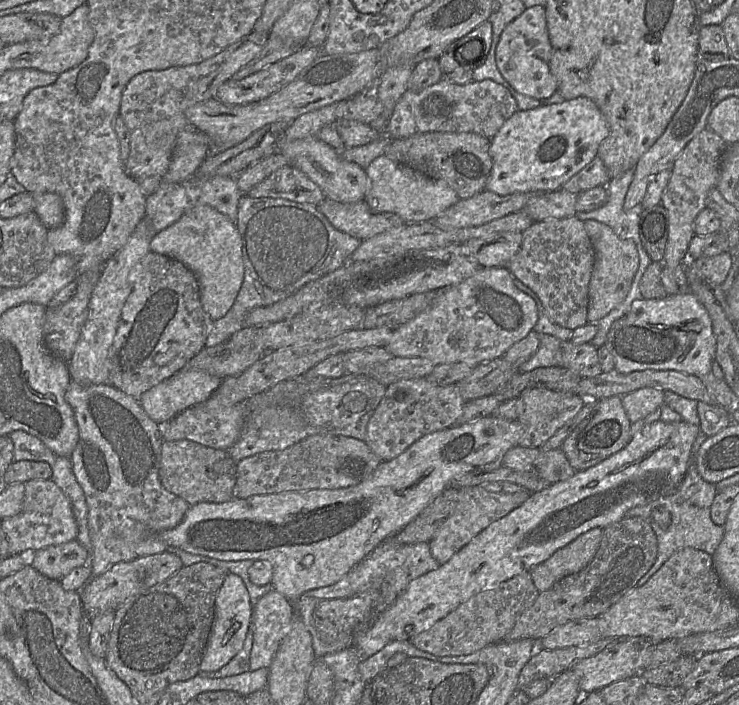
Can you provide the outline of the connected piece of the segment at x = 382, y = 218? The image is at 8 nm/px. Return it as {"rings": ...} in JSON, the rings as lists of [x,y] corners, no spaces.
{"rings":[[[325,197],[318,208],[336,229],[360,240],[404,224],[397,214],[375,212],[364,200],[357,203],[340,203]]]}

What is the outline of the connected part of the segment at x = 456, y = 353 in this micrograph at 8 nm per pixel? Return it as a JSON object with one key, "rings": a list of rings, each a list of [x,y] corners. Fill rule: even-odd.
{"rings":[[[482,267],[476,273],[466,278],[462,282],[436,291],[438,291],[437,297],[429,309],[418,314],[415,318],[411,319],[405,324],[394,329],[393,336],[390,342],[386,345],[386,349],[390,352],[392,357],[427,358],[432,361],[435,366],[440,364],[463,362],[475,368],[479,364],[503,357],[506,351],[512,345],[525,338],[532,330],[534,330],[534,327],[538,320],[537,305],[535,300],[533,300],[531,296],[527,295],[515,286],[514,276],[506,267]]]}

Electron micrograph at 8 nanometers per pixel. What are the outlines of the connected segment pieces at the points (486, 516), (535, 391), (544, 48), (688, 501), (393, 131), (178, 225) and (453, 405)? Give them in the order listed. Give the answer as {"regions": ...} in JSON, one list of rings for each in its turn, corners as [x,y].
{"regions":[[[[480,485],[455,489],[459,489],[459,500],[456,508],[442,523],[430,541],[431,554],[439,565],[449,561],[455,553],[467,545],[480,532],[521,506],[531,495],[531,492],[526,489],[512,494],[493,493],[486,491]]],[[[542,387],[528,388],[521,393],[519,398],[522,400],[522,413],[517,420],[524,426],[525,433],[519,440],[518,446],[527,448],[542,446],[576,416],[587,400],[577,394],[560,393]]],[[[534,5],[510,22],[502,31],[496,47],[496,66],[505,80],[519,93],[545,100],[558,92],[555,77],[550,71],[550,44],[545,6]]],[[[700,431],[696,437],[688,460],[688,467],[679,489],[670,496],[660,497],[646,505],[637,506],[626,512],[625,517],[641,517],[651,519],[652,512],[658,508],[665,508],[671,516],[671,524],[668,529],[660,528],[654,521],[650,521],[651,527],[657,537],[657,558],[649,571],[638,581],[637,587],[644,586],[647,581],[661,568],[661,566],[678,550],[691,547],[705,551],[712,555],[720,544],[723,535],[723,526],[716,525],[710,517],[711,504],[716,496],[716,483],[705,481],[697,468],[697,453],[701,445],[708,438]]],[[[444,76],[423,90],[407,89],[394,107],[384,136],[401,139],[425,132],[473,132],[490,139],[517,110],[510,91],[490,79],[459,85]]],[[[208,205],[184,213],[175,223],[156,232],[150,252],[176,259],[190,269],[200,287],[200,300],[212,321],[222,318],[233,305],[243,282],[242,240],[229,217]]],[[[426,377],[398,380],[386,387],[368,422],[366,440],[363,442],[382,462],[389,461],[421,437],[456,425],[465,403],[456,384],[440,386]]]]}

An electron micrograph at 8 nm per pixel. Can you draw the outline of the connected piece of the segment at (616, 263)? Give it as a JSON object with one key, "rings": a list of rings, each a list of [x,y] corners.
{"rings":[[[585,220],[585,229],[593,244],[595,262],[589,283],[587,320],[599,322],[626,298],[639,266],[639,254],[633,240],[620,238],[608,225]]]}

